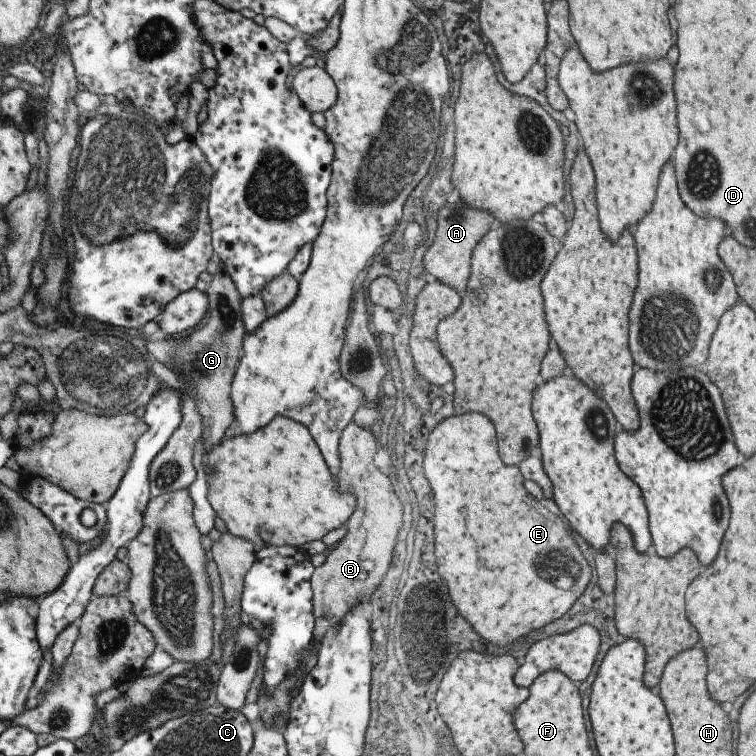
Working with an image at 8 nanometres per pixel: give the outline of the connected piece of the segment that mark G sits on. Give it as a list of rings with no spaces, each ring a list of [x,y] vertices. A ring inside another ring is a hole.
[[[219,268],[212,275],[204,291],[207,294],[207,316],[205,324],[183,340],[162,339],[145,342],[150,356],[171,368],[181,380],[181,387],[194,399],[197,412],[202,419],[201,440],[207,452],[219,444],[223,432],[234,420],[230,398],[230,384],[242,350],[245,328],[240,314],[240,300],[235,286],[225,268]]]

